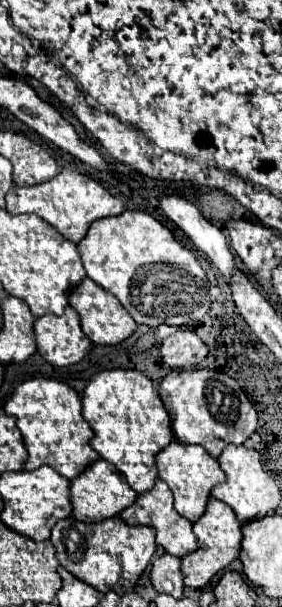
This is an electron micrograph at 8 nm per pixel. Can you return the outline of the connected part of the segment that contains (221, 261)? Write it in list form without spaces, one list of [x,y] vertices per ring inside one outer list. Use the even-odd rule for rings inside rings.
[[[160,196],[160,208],[166,214],[166,218],[178,224],[196,244],[196,248],[216,264],[216,268],[224,274],[226,282],[230,282],[230,272],[236,266],[236,260],[228,248],[224,232],[210,224],[200,214],[200,210],[182,196]]]

